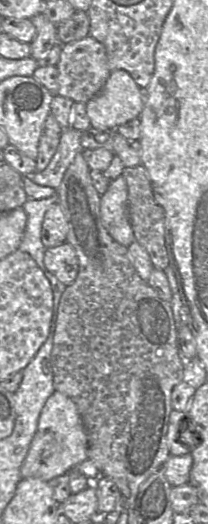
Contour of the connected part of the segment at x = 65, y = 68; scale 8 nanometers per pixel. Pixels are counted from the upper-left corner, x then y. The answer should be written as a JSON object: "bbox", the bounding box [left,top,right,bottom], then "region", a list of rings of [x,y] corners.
{"bbox":[56,36,112,103],"region":[[[91,36],[62,44],[60,59],[56,67],[58,69],[58,95],[81,103],[87,103],[95,97],[112,72],[108,67],[104,45]]]}

